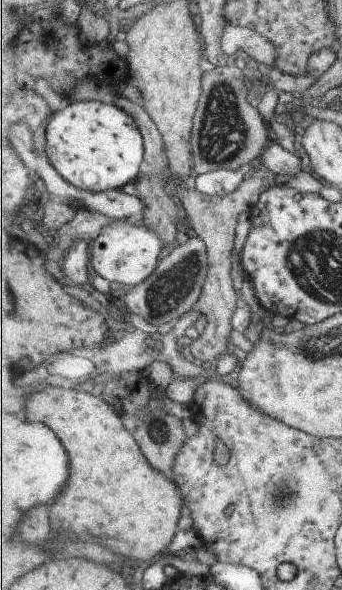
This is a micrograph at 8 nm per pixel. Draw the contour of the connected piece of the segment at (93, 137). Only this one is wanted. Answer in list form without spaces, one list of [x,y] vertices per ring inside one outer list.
[[[101,101],[65,103],[49,119],[44,138],[45,153],[54,169],[57,169],[60,175],[75,187],[91,192],[117,190],[117,187],[136,182],[137,175],[141,173],[141,163],[143,159],[146,159],[143,157],[146,155],[146,141],[143,141],[142,131],[133,117],[125,113],[123,109],[113,104],[101,103]]]

